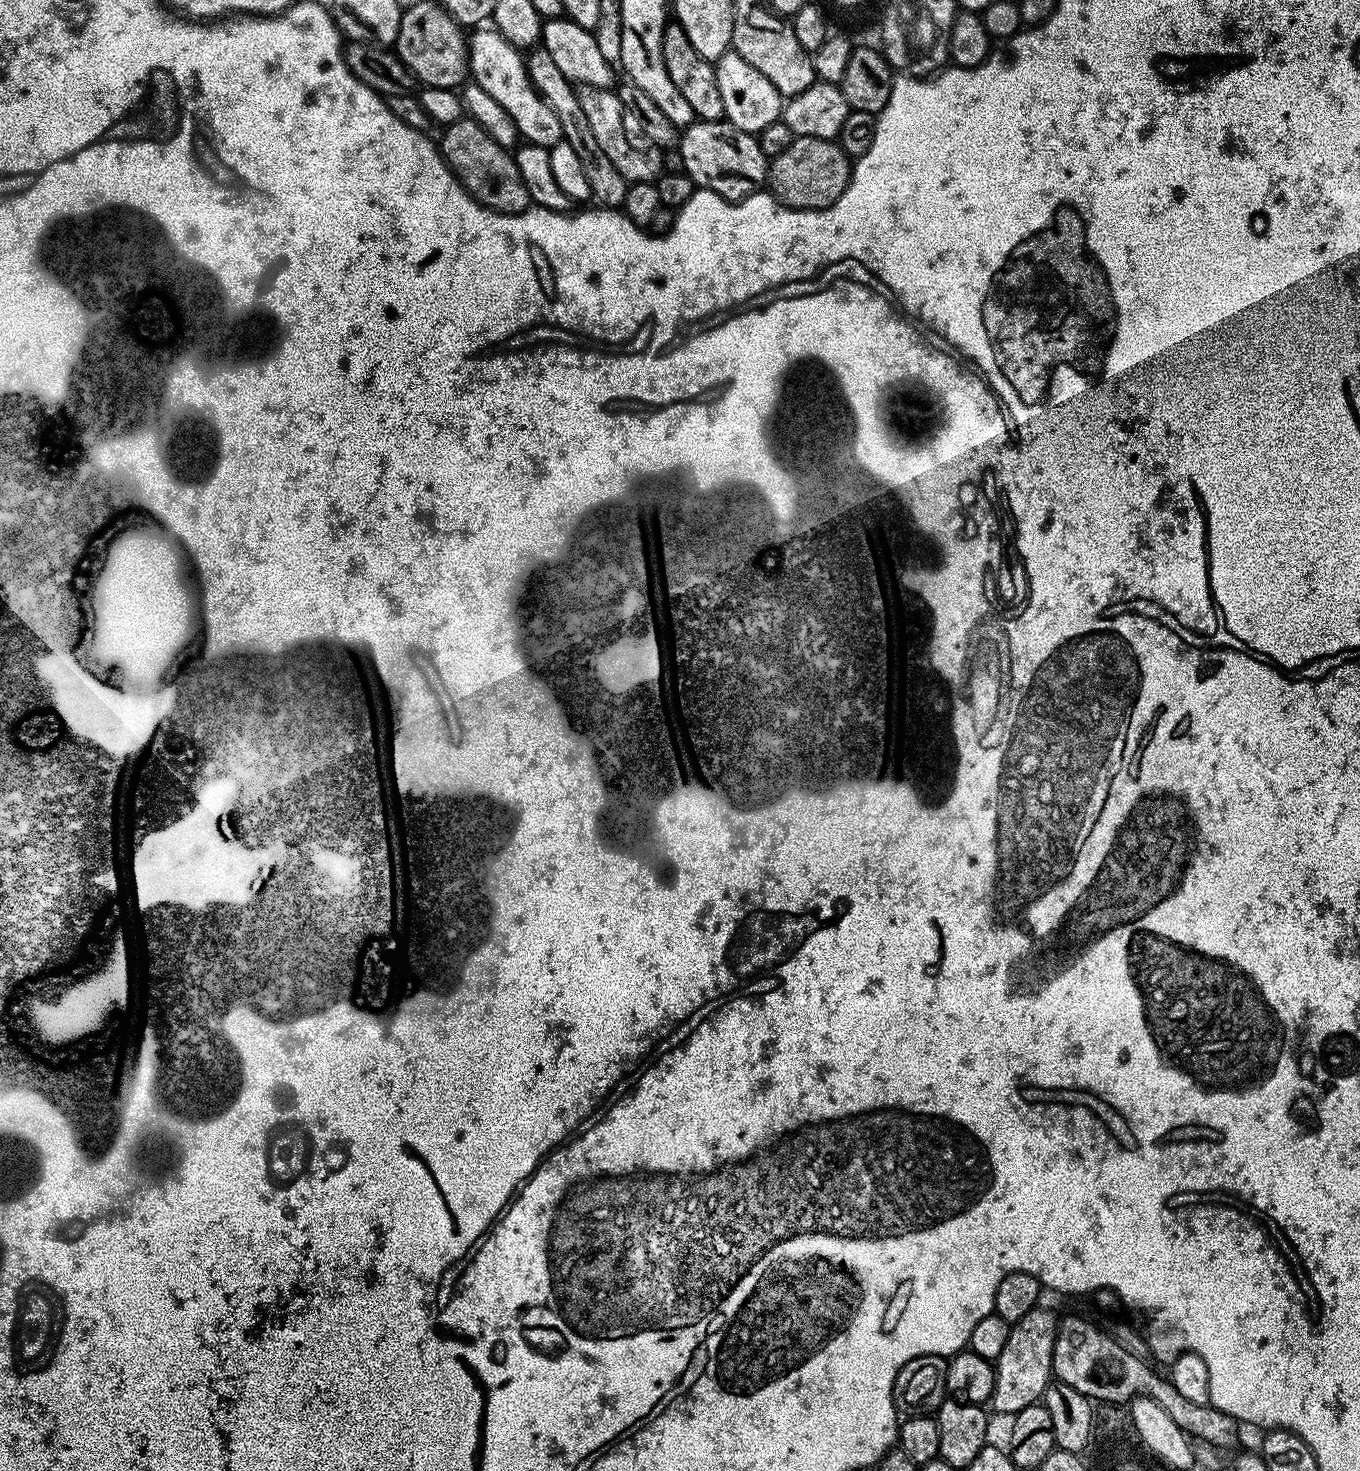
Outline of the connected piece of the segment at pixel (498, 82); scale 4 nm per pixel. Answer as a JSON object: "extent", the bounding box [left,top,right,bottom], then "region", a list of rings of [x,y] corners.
{"extent":[468,26,564,149],"region":[[[480,26],[473,32],[476,33],[471,33],[468,42],[471,79],[482,86],[482,90],[486,90],[486,94],[490,94],[490,98],[494,98],[494,102],[498,102],[498,106],[510,114],[510,118],[514,118],[514,126],[527,143],[552,149],[562,139],[564,131],[558,122],[558,114],[554,114],[548,101],[537,92],[535,84],[528,77],[528,65],[521,49],[514,47],[501,32],[491,27]]]}

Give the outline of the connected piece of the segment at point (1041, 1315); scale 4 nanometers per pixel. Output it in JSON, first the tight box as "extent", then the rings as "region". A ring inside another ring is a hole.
{"extent":[990,1306,1058,1414],"region":[[[1037,1306],[1034,1310],[1030,1310],[1030,1314],[1026,1314],[1026,1318],[1012,1325],[1010,1338],[1006,1338],[1006,1346],[994,1362],[996,1377],[994,1394],[990,1401],[993,1413],[996,1411],[1015,1414],[1026,1410],[1026,1406],[1037,1403],[1043,1397],[1044,1391],[1048,1389],[1053,1379],[1052,1359],[1058,1316],[1044,1307]]]}

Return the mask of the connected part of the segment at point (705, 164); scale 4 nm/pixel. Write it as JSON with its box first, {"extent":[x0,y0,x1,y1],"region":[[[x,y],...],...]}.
{"extent":[678,120,770,200],"region":[[[696,120],[683,129],[680,134],[678,150],[682,154],[683,172],[691,178],[697,189],[705,188],[718,194],[724,200],[744,200],[765,187],[768,179],[768,162],[770,157],[762,154],[759,139],[746,130],[738,130],[738,126],[729,124],[727,120]]]}

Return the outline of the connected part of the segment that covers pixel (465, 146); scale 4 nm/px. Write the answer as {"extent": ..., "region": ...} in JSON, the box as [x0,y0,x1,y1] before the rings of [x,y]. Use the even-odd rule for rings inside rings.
{"extent":[438,118,532,214],"region":[[[461,118],[447,125],[438,139],[438,147],[450,170],[460,180],[460,185],[476,199],[495,212],[518,214],[527,212],[532,199],[526,190],[526,182],[522,182],[522,174],[516,165],[515,155],[503,148],[494,138],[486,134],[486,130],[477,120]]]}

